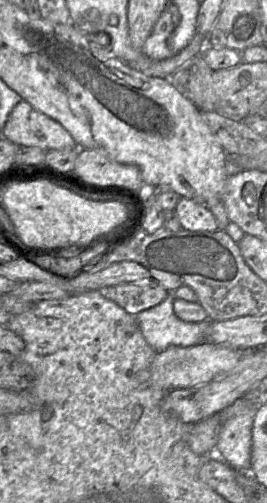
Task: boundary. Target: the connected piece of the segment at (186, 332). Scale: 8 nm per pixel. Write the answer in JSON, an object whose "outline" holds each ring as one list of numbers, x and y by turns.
{"outline":[[170,292,160,304,135,315,148,344,161,352,170,346,195,346,207,342,212,321,184,322,174,313,175,295]]}

